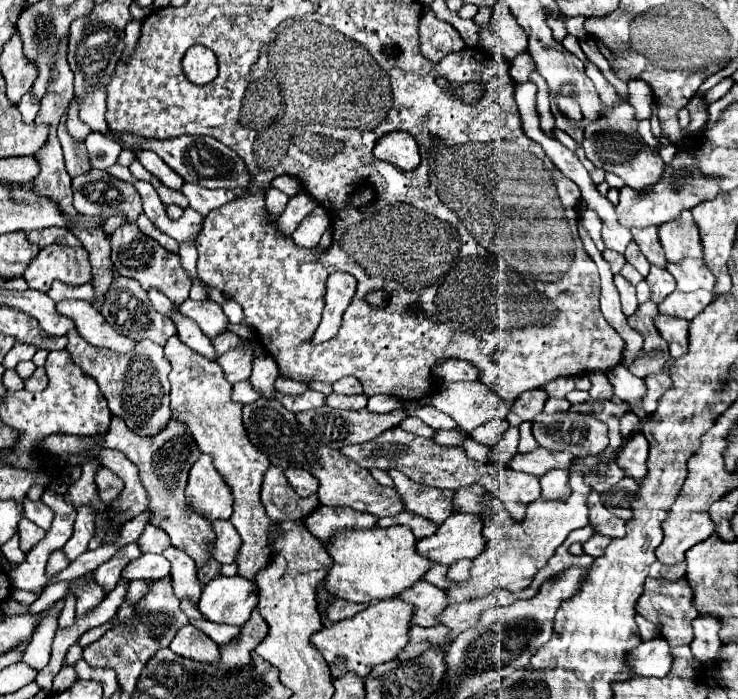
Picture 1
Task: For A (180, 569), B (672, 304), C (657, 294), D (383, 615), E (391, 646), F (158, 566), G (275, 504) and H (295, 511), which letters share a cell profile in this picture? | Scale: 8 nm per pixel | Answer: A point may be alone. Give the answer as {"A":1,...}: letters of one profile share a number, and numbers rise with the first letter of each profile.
{"A":1,"B":2,"C":3,"D":4,"E":4,"F":5,"G":6,"H":6}

